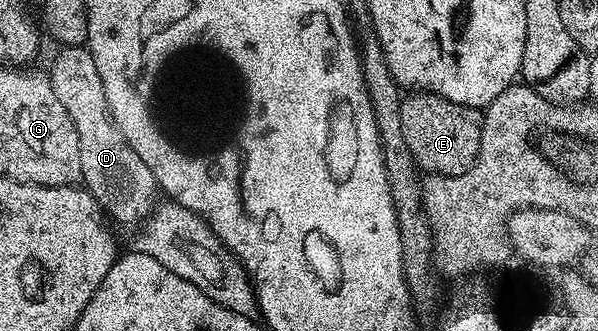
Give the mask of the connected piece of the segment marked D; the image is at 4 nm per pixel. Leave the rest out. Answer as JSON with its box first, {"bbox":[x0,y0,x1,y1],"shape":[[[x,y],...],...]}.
{"bbox":[47,46,159,224],"shape":[[[62,46],[60,50],[53,64],[47,67],[47,74],[51,89],[55,89],[55,97],[59,97],[59,102],[63,109],[67,109],[75,125],[75,133],[79,133],[83,186],[93,194],[95,201],[114,224],[144,224],[153,214],[158,198],[156,195],[159,195],[155,177],[151,169],[147,169],[143,157],[131,149],[123,133],[113,123],[107,93],[103,93],[103,81],[99,77],[99,69],[95,69],[95,57],[89,52],[88,46]]]}

